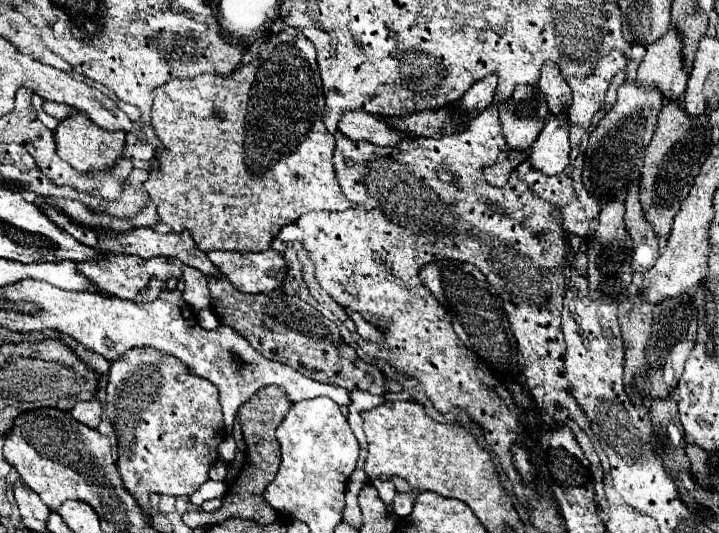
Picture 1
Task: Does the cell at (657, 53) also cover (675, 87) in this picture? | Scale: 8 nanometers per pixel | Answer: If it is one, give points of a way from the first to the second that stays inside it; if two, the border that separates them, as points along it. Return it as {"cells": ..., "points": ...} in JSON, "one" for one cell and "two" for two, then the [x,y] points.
{"cells":"one","points":[[675,81]]}

